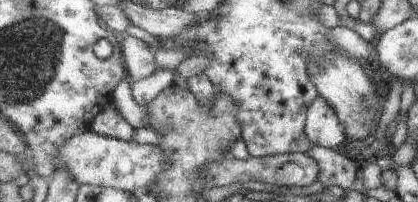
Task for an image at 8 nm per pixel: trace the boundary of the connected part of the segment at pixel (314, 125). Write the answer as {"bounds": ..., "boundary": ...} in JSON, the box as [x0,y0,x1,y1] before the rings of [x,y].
{"bounds":[305,95,347,149],"boundary":[[[321,95],[309,106],[305,132],[314,146],[327,149],[339,148],[347,140],[337,112]]]}

